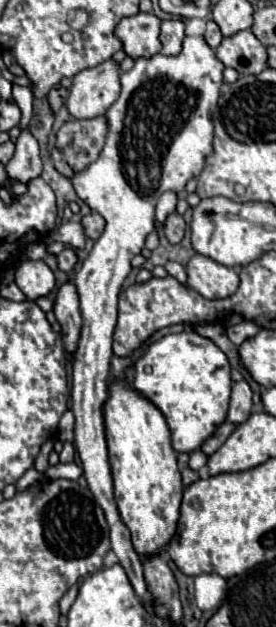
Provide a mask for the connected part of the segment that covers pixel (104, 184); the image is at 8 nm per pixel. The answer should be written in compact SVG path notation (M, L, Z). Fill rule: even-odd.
M193 18L185 22L185 37L183 51L177 57L165 57L161 53L137 59L131 71L121 73L121 95L109 107L107 121L109 133L105 139L105 147L99 153L97 161L87 165L79 171L71 181L77 191L77 197L89 205L91 211L97 211L107 221L105 231L95 241L89 257L83 261L81 269L75 273L75 289L81 301L81 315L83 315L83 329L79 347L75 351L73 363L73 415L75 415L75 449L81 459L83 475L87 485L95 497L95 501L105 511L109 529L111 529L111 549L115 551L119 565L127 571L127 577L139 595L139 599L147 605L153 605L151 593L147 591L147 583L143 579L143 565L141 557L133 549L131 535L125 523L119 519L119 509L113 497L113 479L111 467L107 457L107 443L105 443L105 425L103 425L103 403L107 399L107 383L111 377L109 359L111 359L111 343L113 331L117 325L117 295L125 277L131 273L131 259L141 253L145 245L145 237L153 231L155 223L155 205L157 199L165 191L181 191L191 177L197 177L205 165L205 157L213 153L213 111L217 107L217 99L223 85L223 69L225 65L217 59L215 51L207 45L204 39L206 19Z

